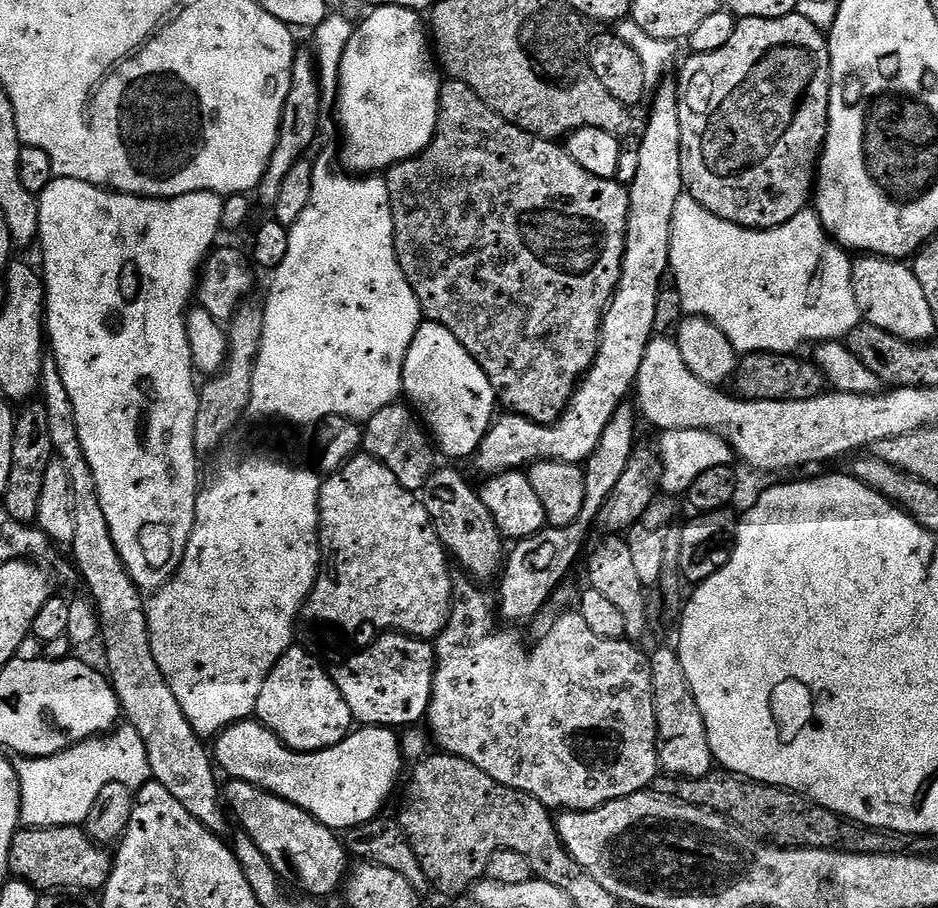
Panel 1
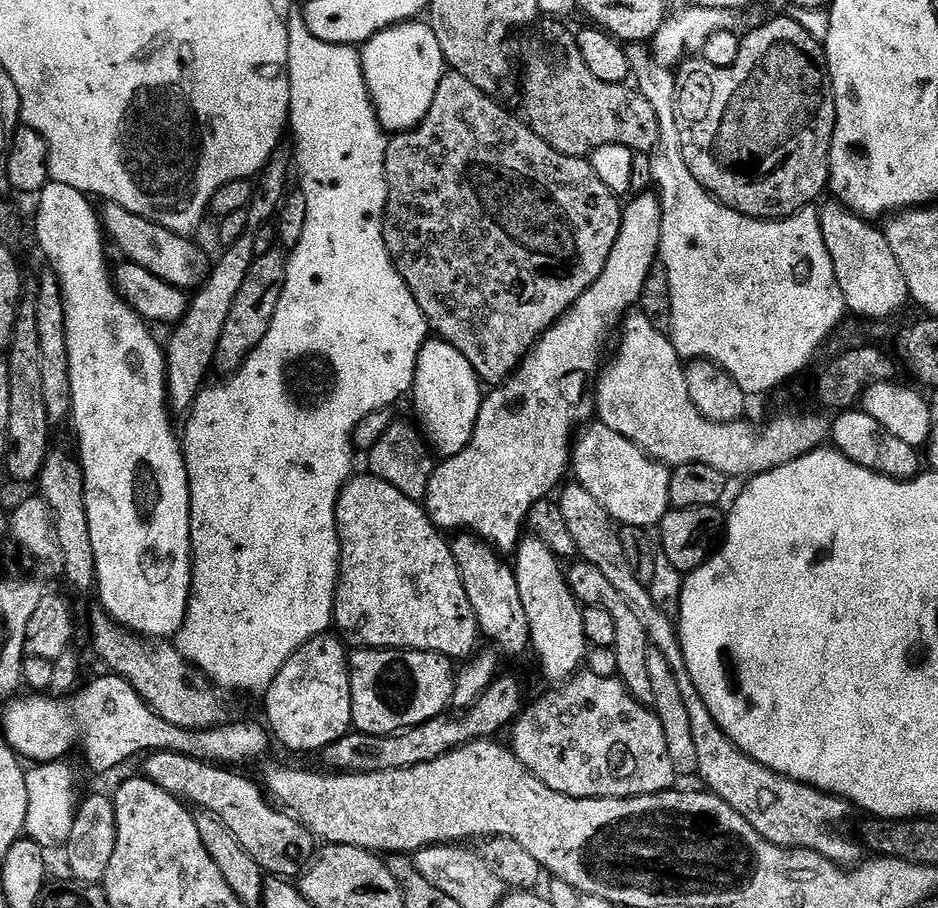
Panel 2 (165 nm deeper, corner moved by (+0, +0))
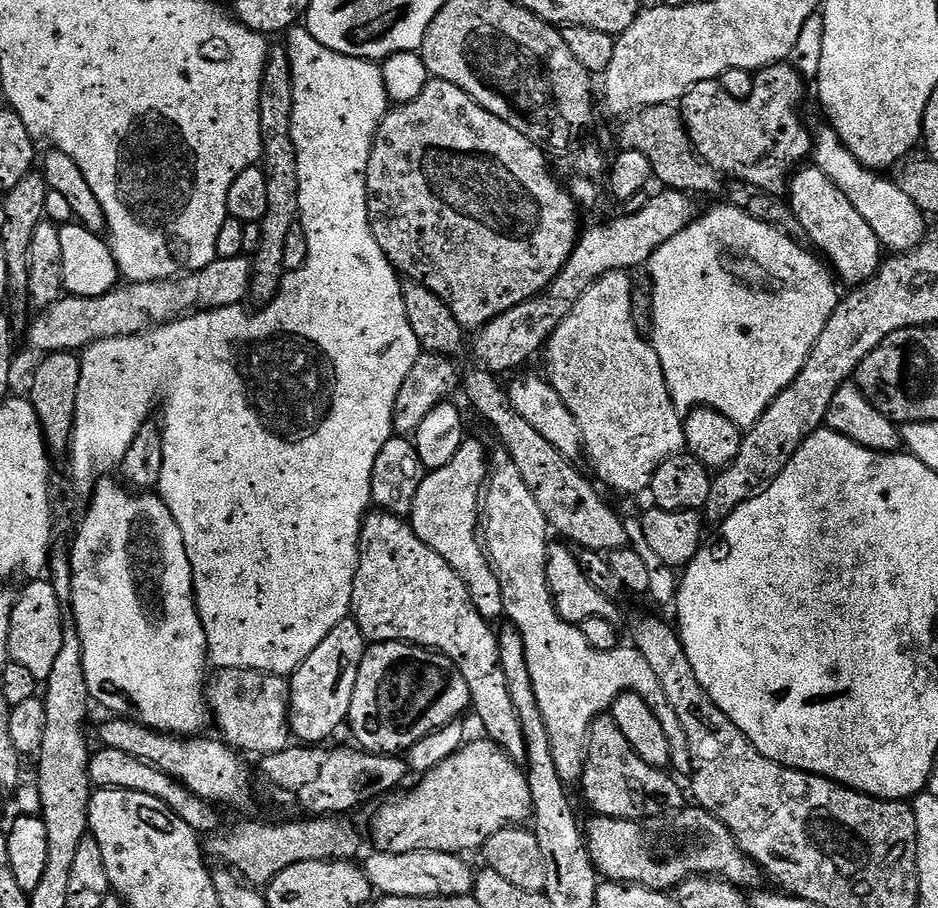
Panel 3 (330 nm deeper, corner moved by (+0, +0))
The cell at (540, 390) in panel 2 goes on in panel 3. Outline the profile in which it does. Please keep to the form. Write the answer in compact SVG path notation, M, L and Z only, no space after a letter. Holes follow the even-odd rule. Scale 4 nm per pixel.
M465 438L458 454L454 454L446 466L433 468L425 475L422 486L418 486L418 494L414 494L410 523L414 534L418 534L418 538L430 546L430 550L442 554L442 558L450 562L450 570L462 578L478 614L482 614L484 620L496 622L496 619L504 616L502 586L480 533L482 489L489 475L490 452L488 456L482 441Z

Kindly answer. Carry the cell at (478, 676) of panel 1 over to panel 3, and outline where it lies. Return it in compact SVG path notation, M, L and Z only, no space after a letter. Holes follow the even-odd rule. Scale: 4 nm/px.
M611 715L597 716L588 734L584 773L578 781L578 788L584 791L584 798L592 804L591 811L595 815L645 820L647 816L663 816L666 812L685 807L683 790L668 774L665 769L650 766L638 758L638 754L634 754L634 746L626 742Z

